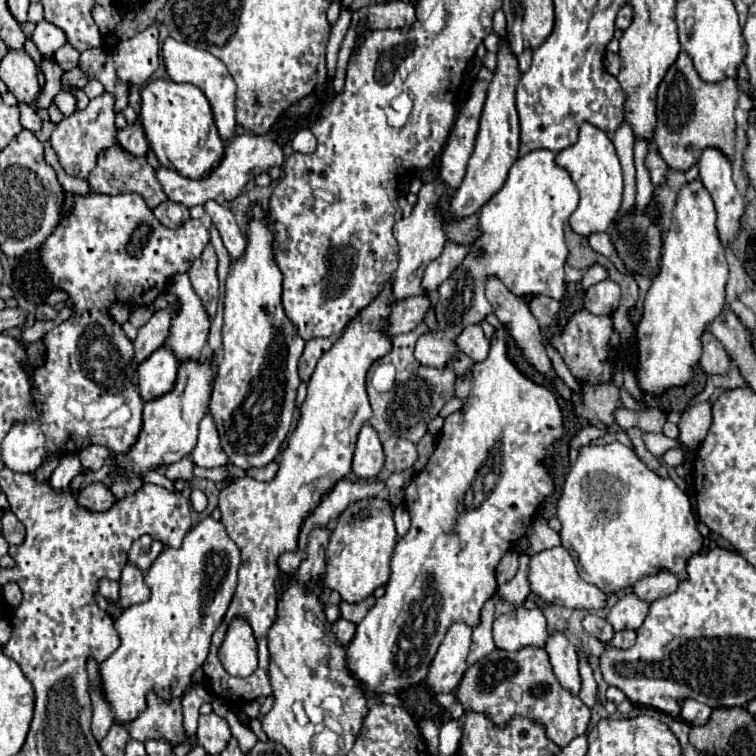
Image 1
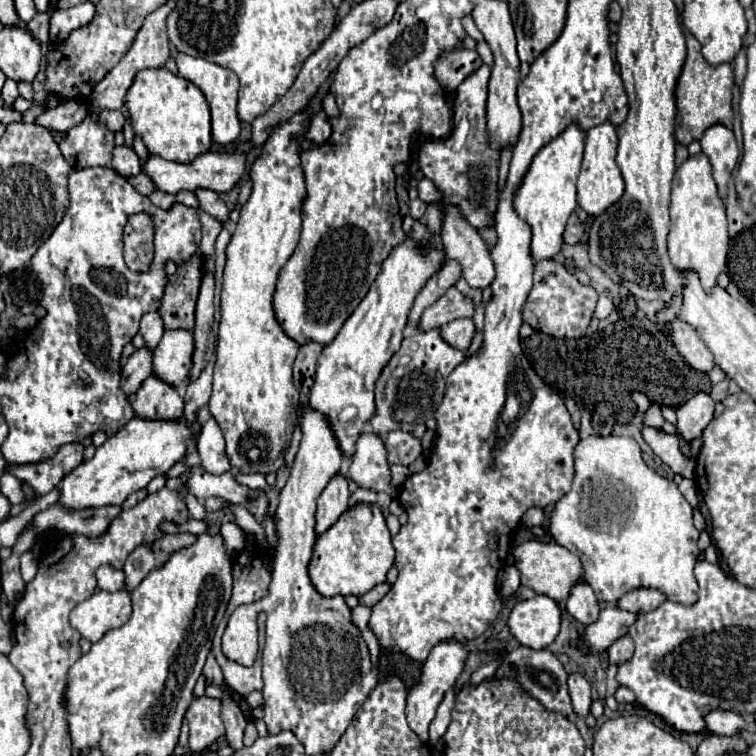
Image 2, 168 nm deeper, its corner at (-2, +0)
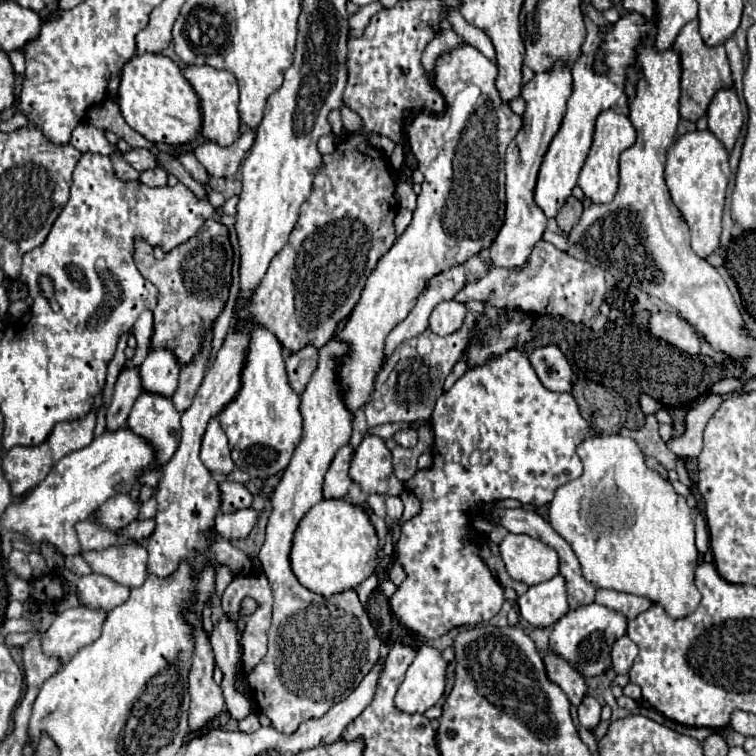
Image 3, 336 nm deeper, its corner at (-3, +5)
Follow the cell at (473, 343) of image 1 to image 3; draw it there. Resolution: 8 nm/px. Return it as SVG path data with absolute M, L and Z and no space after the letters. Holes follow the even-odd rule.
M442 301L434 307L430 315L430 331L436 335L448 335L454 333L466 315L466 307L458 301Z

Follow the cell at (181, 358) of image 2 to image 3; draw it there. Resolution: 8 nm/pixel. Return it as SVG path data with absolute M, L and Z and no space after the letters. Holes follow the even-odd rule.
M168 349L154 351L140 365L142 391L162 397L172 397L178 385L178 373L180 365L178 361L174 361L174 355Z

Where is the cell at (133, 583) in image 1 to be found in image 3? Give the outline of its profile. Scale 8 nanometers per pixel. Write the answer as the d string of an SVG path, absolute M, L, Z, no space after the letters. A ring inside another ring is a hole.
M84 605L60 613L50 629L42 635L42 651L48 657L58 657L68 663L82 647L98 639L106 611L94 611Z

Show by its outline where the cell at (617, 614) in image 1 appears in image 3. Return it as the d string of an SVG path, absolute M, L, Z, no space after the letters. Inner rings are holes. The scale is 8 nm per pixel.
M590 603L586 607L570 609L564 617L560 617L552 625L552 633L548 641L550 641L552 651L558 657L562 657L566 663L570 663L574 671L582 673L584 677L596 677L596 675L606 673L612 667L610 649L614 641L622 635L626 635L626 617L604 605Z

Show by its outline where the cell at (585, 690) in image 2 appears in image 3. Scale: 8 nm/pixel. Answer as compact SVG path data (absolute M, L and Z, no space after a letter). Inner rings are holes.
M586 695L586 701L578 707L578 719L580 719L580 725L586 727L588 731L594 731L600 723L600 703L592 697L592 695Z

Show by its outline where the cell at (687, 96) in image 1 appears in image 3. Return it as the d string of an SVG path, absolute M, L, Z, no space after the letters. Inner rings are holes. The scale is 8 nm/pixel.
M692 19L678 33L672 49L678 51L680 69L682 69L682 75L680 75L680 101L678 101L680 103L680 115L688 121L698 121L702 115L706 115L706 109L708 109L714 93L722 87L730 87L730 83L732 83L730 65L728 65L724 45L708 47L702 41L700 33L698 33L698 19Z

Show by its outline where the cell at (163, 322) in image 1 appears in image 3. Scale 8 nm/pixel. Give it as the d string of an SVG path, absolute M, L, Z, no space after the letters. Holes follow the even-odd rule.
M138 367L122 371L118 375L112 401L106 409L106 429L108 431L116 431L126 425L128 413L140 393L142 393L142 387L138 381Z

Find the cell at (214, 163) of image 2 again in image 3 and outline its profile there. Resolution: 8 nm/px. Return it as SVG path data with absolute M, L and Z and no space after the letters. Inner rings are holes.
M132 149L132 151L122 153L122 157L126 159L126 163L130 163L130 165L132 165L136 171L140 171L140 173L142 173L142 169L158 167L156 157L154 157L148 149Z

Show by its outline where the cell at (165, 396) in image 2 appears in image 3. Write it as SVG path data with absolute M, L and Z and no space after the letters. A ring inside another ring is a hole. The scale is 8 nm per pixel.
M142 393L136 399L136 403L134 403L134 407L132 407L130 415L128 415L126 427L130 431L134 431L136 435L140 435L150 445L154 445L154 463L150 463L150 467L144 469L144 471L162 467L174 455L174 451L178 449L180 431L182 431L182 427L180 427L180 413L174 409L172 399L168 399L168 397L158 397L158 395L152 395L152 393Z

